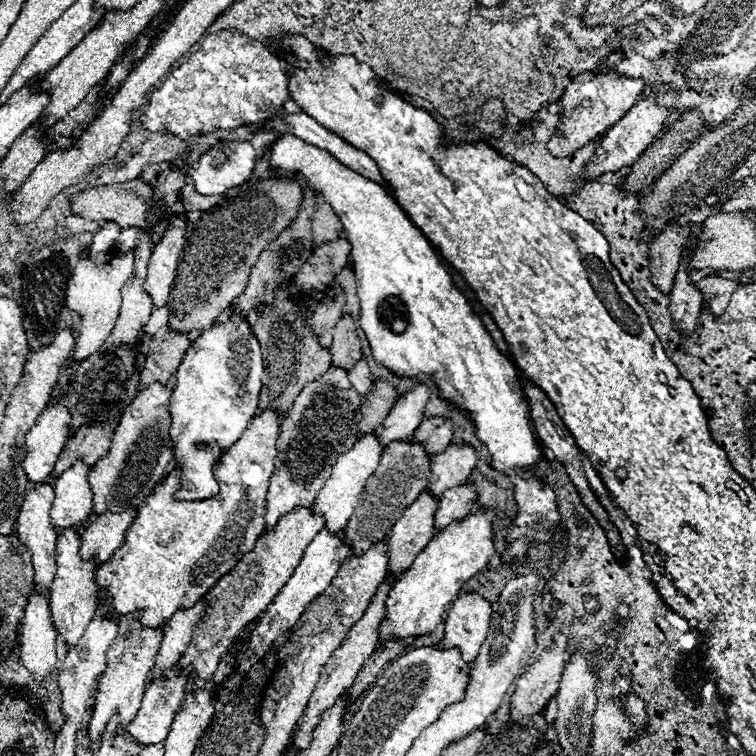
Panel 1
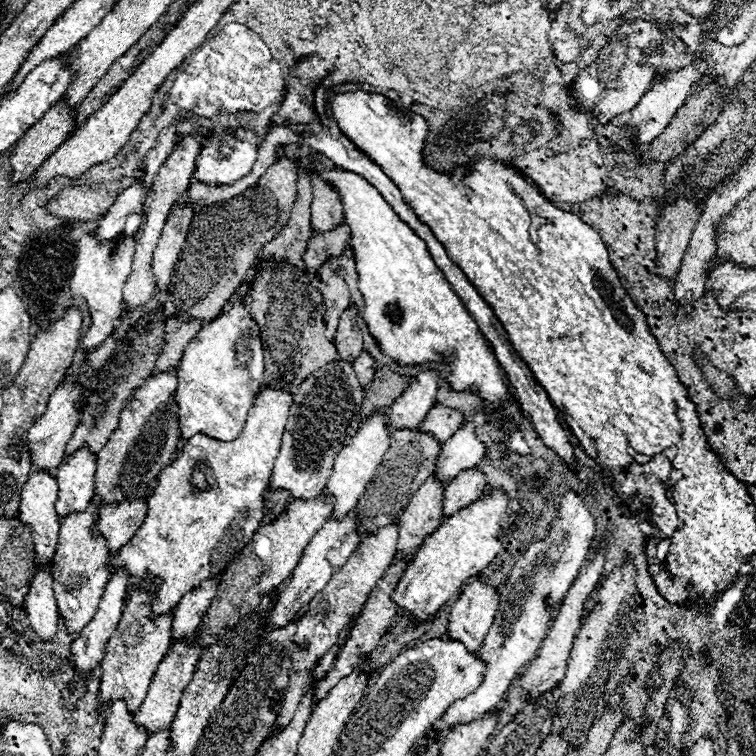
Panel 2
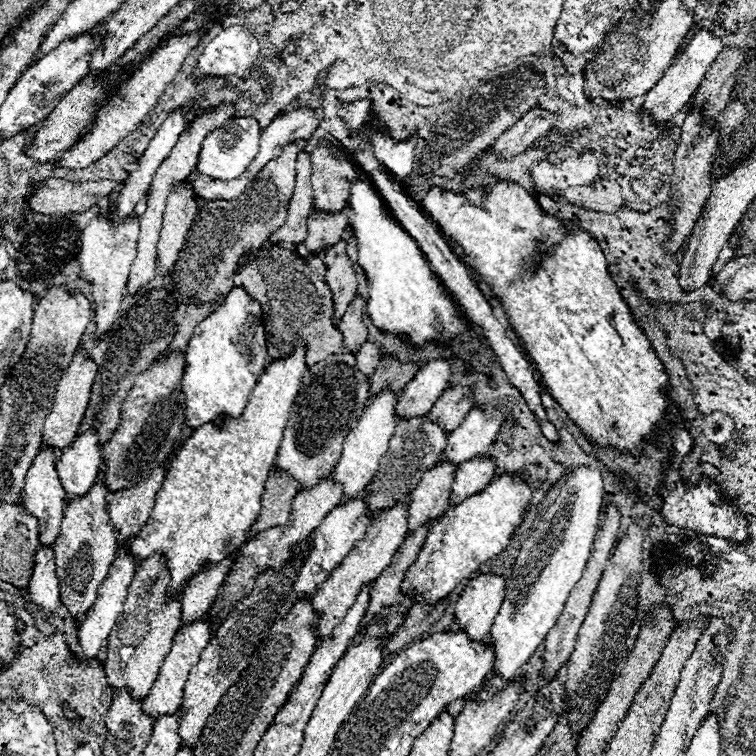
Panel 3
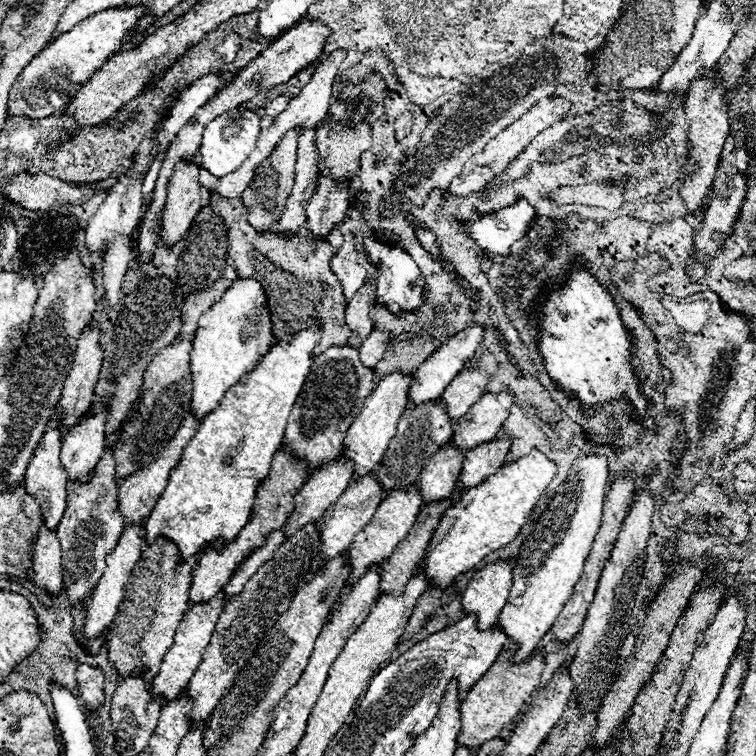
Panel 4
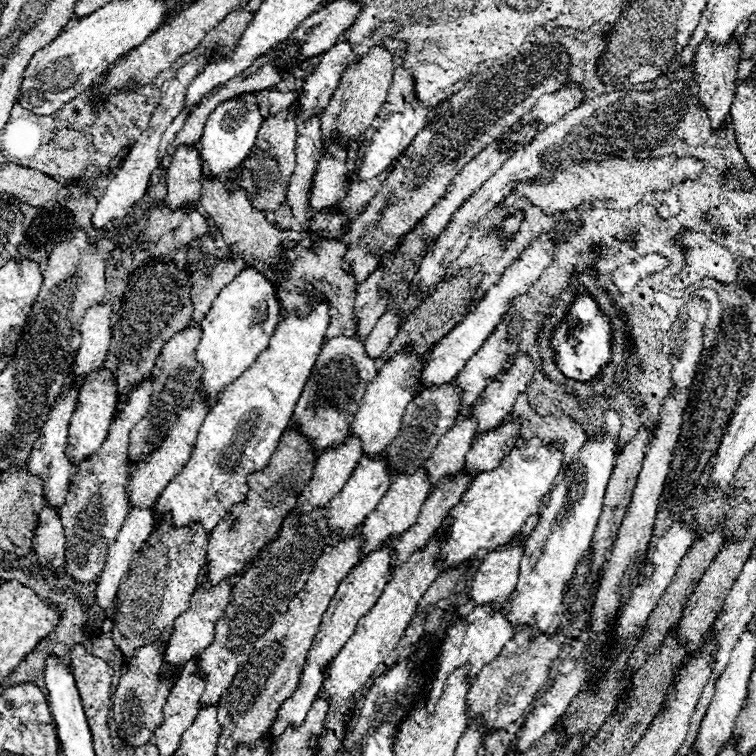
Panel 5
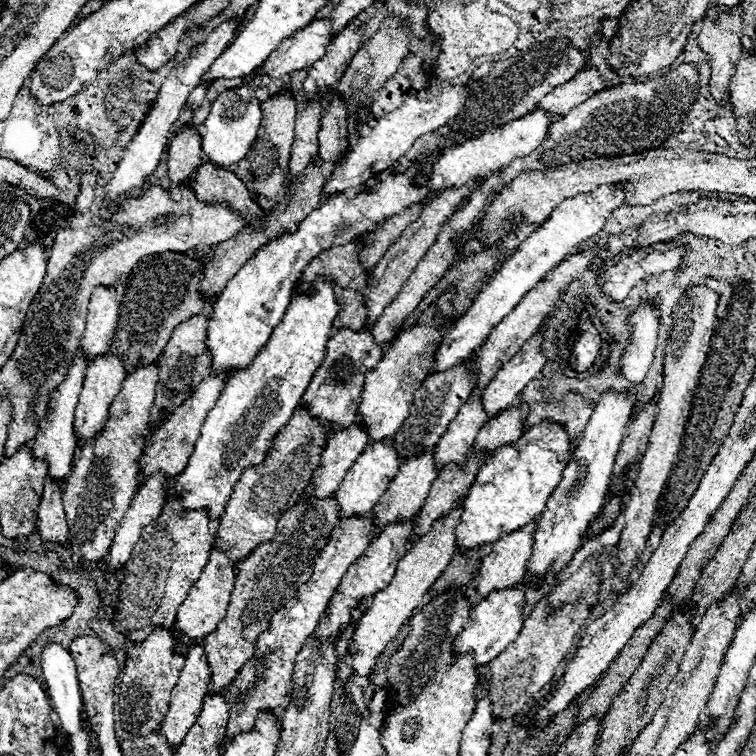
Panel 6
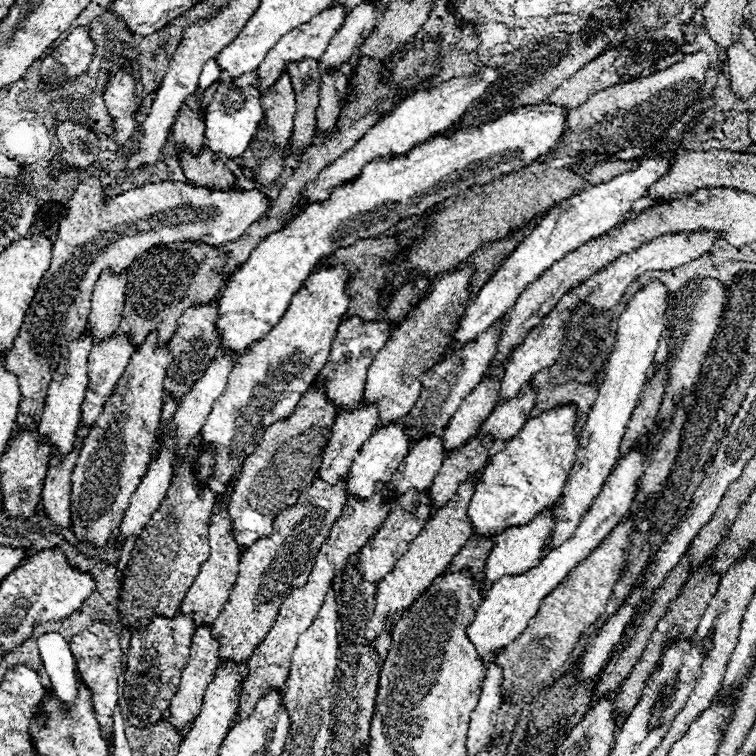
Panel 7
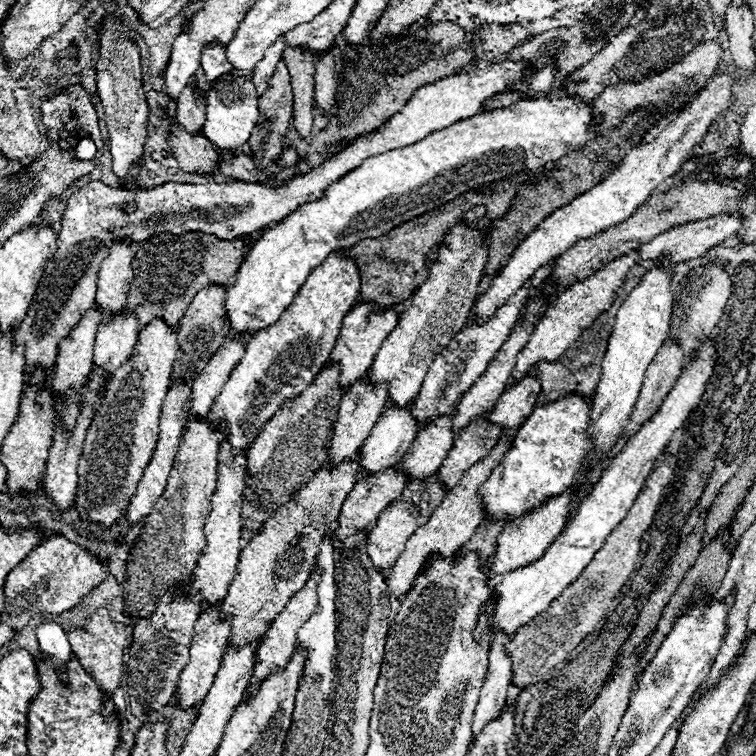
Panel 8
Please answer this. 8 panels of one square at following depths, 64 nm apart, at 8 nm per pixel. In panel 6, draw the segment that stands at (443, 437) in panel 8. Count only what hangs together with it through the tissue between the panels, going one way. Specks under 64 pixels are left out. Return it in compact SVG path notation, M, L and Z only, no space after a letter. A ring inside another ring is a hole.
M424 450L422 454L412 456L410 460L406 460L406 462L398 468L396 476L394 476L392 482L388 484L388 490L384 492L384 496L382 496L382 498L378 500L378 504L374 506L374 512L376 512L376 516L378 516L376 536L382 532L382 528L384 528L388 522L398 520L400 516L406 516L406 518L408 518L408 516L414 516L414 514L422 508L424 500L428 498L428 492L430 492L430 486L432 486L436 474L438 474L438 470L436 470L436 466L434 466L434 450L432 450L432 452Z

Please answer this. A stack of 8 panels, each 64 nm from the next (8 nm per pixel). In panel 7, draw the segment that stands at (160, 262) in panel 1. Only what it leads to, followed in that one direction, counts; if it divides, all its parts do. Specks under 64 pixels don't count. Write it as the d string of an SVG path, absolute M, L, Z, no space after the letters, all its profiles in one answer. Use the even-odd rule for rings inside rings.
M182 102L172 128L172 140L176 144L176 152L180 144L188 146L192 152L198 152L200 144L204 144L204 112L192 110L186 102Z

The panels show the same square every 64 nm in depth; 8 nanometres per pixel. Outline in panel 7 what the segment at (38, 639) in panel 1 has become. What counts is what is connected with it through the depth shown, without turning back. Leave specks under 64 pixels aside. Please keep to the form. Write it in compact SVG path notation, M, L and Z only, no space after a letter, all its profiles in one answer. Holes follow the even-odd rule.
M76 436L76 442L72 444L72 450L66 456L60 458L58 452L52 452L48 474L44 478L42 508L60 528L68 528L70 524L70 494L72 494L70 476L76 466L80 448L82 448L82 436Z

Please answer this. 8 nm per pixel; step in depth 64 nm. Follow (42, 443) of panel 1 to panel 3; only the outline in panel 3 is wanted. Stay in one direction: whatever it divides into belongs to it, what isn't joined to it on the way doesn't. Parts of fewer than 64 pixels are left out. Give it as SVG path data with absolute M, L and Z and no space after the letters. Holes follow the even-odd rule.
M78 348L72 364L68 366L68 372L64 372L64 380L60 380L60 388L56 392L54 408L48 414L48 420L44 422L44 432L42 432L44 444L54 444L54 448L58 452L62 452L62 448L66 448L74 440L74 436L80 428L80 422L84 418L84 412L88 408L88 402L90 402L90 390L92 390L96 372L98 372L96 360L90 358L86 348Z

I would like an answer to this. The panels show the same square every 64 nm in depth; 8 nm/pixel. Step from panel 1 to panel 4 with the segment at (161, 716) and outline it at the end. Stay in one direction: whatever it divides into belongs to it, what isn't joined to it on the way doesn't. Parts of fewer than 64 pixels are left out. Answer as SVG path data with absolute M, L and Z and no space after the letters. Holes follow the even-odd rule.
M220 590L210 600L190 606L188 612L184 614L184 618L180 620L180 624L176 628L176 634L174 634L174 644L164 654L162 666L160 666L160 670L158 670L156 678L154 678L154 684L152 684L158 692L164 694L164 702L172 700L172 696L178 696L180 690L188 684L190 676L194 674L196 666L202 660L204 648L210 644L210 638L212 638L212 632L214 632L214 624L216 624L218 616L222 614L224 604L226 604L226 594L224 594L224 590Z

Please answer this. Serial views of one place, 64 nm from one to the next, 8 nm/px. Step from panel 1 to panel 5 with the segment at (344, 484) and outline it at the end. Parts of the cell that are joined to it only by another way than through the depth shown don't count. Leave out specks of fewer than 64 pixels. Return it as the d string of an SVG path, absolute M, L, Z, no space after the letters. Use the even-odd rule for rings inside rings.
M398 352L394 358L384 362L384 366L374 376L374 380L368 384L364 398L360 402L360 408L352 420L352 430L350 430L352 434L364 440L364 454L378 456L380 452L386 450L390 440L398 434L406 406L414 398L420 386L422 368L424 368L424 358L420 358L416 352L410 352L410 354Z

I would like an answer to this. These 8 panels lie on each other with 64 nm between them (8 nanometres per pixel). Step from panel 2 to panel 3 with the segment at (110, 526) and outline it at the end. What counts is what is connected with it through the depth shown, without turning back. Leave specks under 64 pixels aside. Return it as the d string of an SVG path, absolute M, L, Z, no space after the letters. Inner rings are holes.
M168 464L152 468L152 472L136 482L130 488L122 488L114 492L108 498L108 514L110 520L120 530L118 542L122 544L128 536L136 536L142 526L146 524L152 508L154 508L154 496L162 488L164 476L166 476Z

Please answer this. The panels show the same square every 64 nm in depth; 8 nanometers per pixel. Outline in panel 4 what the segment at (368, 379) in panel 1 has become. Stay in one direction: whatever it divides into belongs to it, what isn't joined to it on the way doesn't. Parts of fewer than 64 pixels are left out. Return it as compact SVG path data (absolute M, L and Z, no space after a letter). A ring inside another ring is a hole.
M372 330L370 336L360 344L360 356L362 356L360 360L364 360L364 364L374 368L382 360L382 354L384 354L388 342L390 342L390 334L388 332Z

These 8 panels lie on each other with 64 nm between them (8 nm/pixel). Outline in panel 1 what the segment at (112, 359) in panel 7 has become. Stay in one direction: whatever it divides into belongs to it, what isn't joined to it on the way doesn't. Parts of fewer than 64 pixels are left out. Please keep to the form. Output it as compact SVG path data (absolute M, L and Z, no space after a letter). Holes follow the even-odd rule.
M76 460L54 480L54 504L52 520L58 530L72 524L86 524L92 512L92 488L88 482L90 468Z

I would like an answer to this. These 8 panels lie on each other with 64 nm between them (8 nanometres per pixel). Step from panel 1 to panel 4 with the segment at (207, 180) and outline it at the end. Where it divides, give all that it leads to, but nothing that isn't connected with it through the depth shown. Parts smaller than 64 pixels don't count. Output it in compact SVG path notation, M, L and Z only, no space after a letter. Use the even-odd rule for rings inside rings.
M244 104L230 108L228 112L216 116L204 130L204 138L200 144L200 150L196 154L196 160L202 168L206 168L210 174L214 176L226 176L228 172L234 172L254 150L258 144L258 136L260 136L260 116L250 110L244 108Z

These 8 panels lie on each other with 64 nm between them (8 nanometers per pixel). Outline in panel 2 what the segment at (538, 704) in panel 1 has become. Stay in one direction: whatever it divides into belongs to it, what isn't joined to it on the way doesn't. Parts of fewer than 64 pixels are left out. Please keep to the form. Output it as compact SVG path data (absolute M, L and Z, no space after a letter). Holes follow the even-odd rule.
M606 546L600 548L600 552L594 556L594 560L588 562L584 572L578 576L578 580L568 590L568 594L564 598L564 604L560 606L560 614L558 614L558 618L554 618L554 626L550 628L548 636L544 638L542 648L538 650L538 658L528 668L528 672L522 676L522 686L528 690L532 700L536 700L540 694L544 694L544 690L552 690L564 678L566 664L568 664L570 652L572 652L572 642L574 642L574 638L580 630L580 620L582 620L582 614L584 614L584 602L590 596L590 592L596 588L598 578L600 578L602 568L604 568L604 552L606 552Z

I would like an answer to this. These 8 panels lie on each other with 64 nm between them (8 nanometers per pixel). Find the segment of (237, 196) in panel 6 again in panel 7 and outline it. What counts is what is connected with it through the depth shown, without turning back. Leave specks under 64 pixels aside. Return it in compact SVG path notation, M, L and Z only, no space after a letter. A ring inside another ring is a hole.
M202 146L198 156L184 152L180 156L180 168L190 180L190 184L208 188L236 188L234 174L208 146Z

